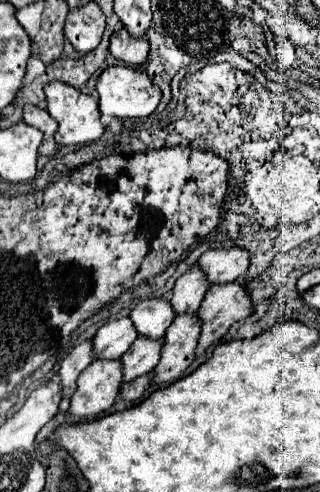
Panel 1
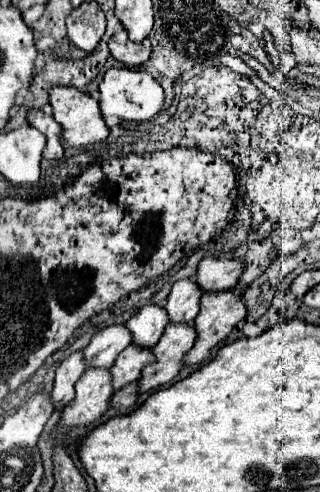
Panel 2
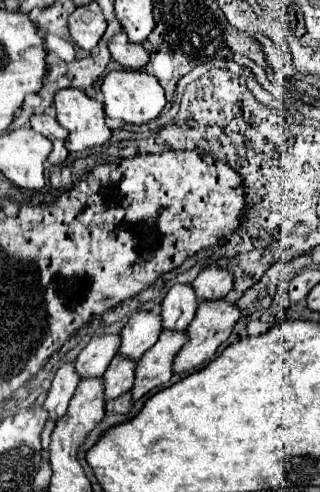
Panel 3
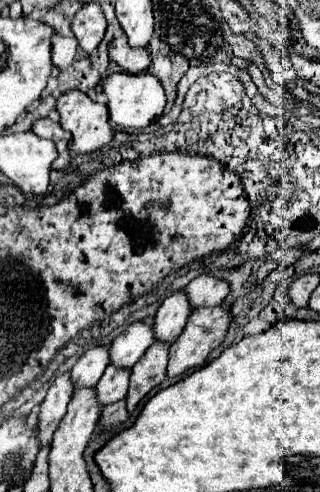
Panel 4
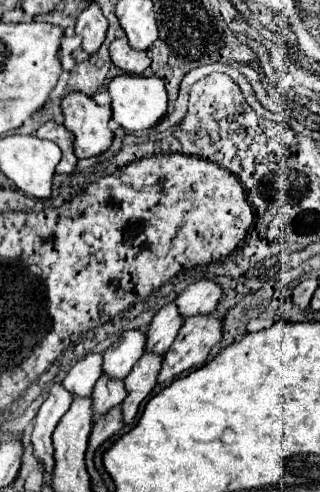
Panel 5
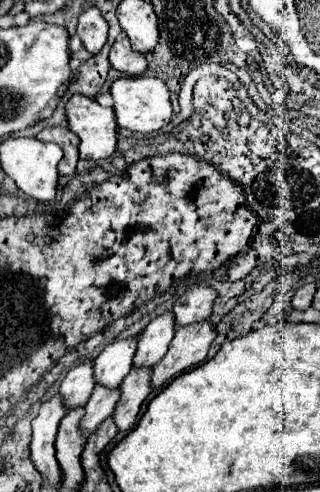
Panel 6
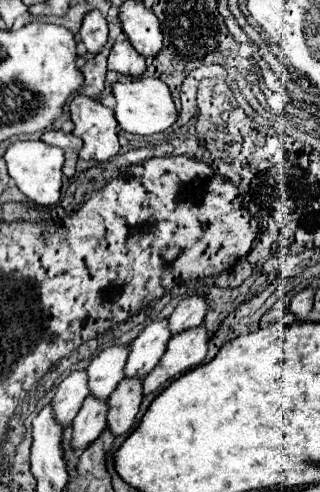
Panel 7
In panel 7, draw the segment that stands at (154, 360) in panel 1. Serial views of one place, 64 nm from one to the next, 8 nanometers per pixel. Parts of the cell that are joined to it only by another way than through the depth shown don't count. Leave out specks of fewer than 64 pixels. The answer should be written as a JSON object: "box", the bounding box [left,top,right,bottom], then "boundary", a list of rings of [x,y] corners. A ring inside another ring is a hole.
{"box":[72,396,108,454],"boundary":[[[88,396],[84,400],[84,406],[74,418],[74,438],[72,446],[80,454],[92,440],[96,440],[102,430],[106,428],[106,414],[108,414],[108,402],[96,400],[96,396]]]}

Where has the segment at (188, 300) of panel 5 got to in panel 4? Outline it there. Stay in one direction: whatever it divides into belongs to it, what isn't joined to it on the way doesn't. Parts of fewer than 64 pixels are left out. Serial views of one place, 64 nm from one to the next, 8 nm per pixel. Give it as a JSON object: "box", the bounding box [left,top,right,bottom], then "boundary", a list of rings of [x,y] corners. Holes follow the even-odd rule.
{"box":[186,274,230,308],"boundary":[[[200,274],[198,278],[194,278],[186,286],[186,292],[188,292],[190,304],[194,308],[200,308],[200,306],[218,306],[218,304],[222,304],[224,298],[228,296],[230,288],[228,288],[228,282],[218,278],[218,276]]]}

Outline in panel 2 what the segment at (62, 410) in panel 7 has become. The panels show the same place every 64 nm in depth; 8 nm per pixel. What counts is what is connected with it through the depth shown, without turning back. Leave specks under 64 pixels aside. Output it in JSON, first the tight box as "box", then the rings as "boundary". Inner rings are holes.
{"box":[84,324,132,368],"boundary":[[[126,324],[106,326],[84,348],[86,366],[88,368],[92,368],[92,366],[96,366],[96,368],[110,368],[114,364],[116,356],[126,346],[130,346],[130,342],[132,342],[132,334],[128,332]]]}

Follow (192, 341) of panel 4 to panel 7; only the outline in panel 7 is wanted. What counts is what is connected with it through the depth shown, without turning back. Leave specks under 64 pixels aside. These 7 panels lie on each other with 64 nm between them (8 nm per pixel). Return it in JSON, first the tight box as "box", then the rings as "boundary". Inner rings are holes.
{"box":[144,324,208,394],"boundary":[[[204,324],[174,334],[158,366],[144,378],[144,394],[156,392],[160,386],[176,378],[178,374],[186,372],[188,368],[200,366],[206,358],[206,352],[208,352],[208,330],[204,328]]]}

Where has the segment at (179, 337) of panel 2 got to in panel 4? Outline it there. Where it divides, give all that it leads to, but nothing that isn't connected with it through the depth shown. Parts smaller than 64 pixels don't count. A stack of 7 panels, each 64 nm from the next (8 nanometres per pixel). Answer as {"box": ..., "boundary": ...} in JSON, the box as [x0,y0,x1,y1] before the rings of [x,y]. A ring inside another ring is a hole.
{"box":[126,342,170,412],"boundary":[[[156,342],[152,344],[146,354],[132,366],[130,376],[130,390],[126,396],[128,412],[136,408],[136,404],[156,386],[166,380],[166,364],[168,364],[168,350],[170,344]]]}

